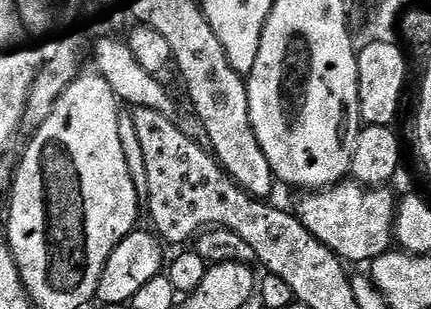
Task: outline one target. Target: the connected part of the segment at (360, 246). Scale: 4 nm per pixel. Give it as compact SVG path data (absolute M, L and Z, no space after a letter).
M342 182L331 188L310 191L295 207L297 219L330 248L342 261L350 265L368 265L394 247L393 222L397 219L398 201L393 200L388 187L367 188L356 182Z

